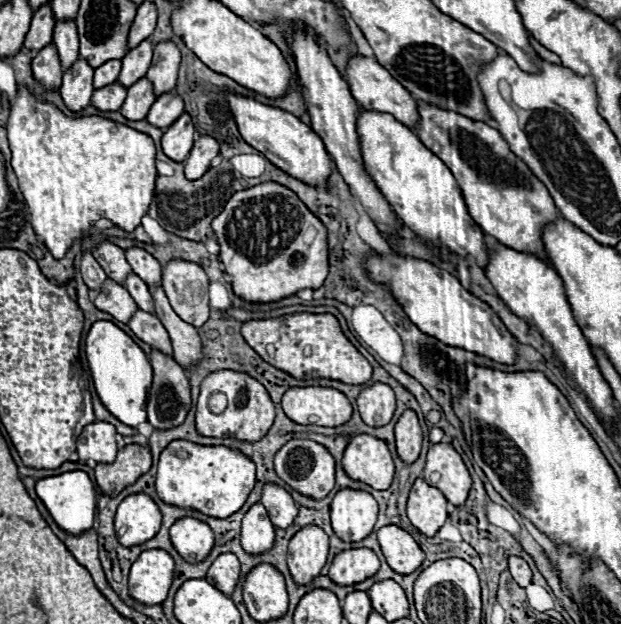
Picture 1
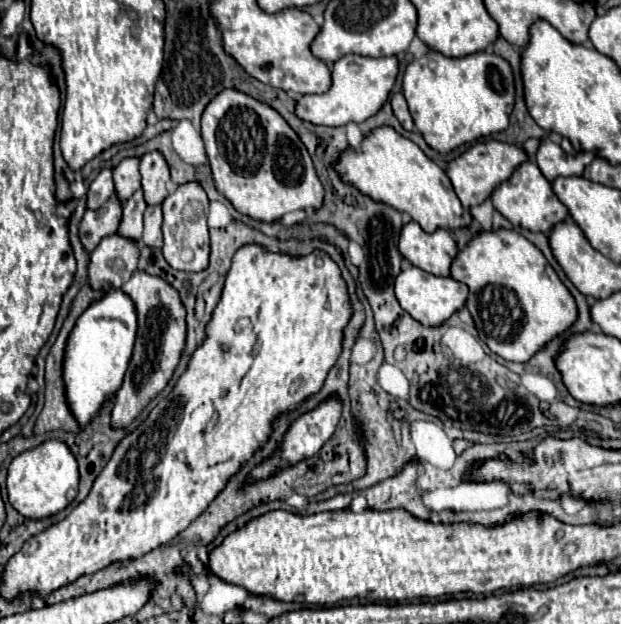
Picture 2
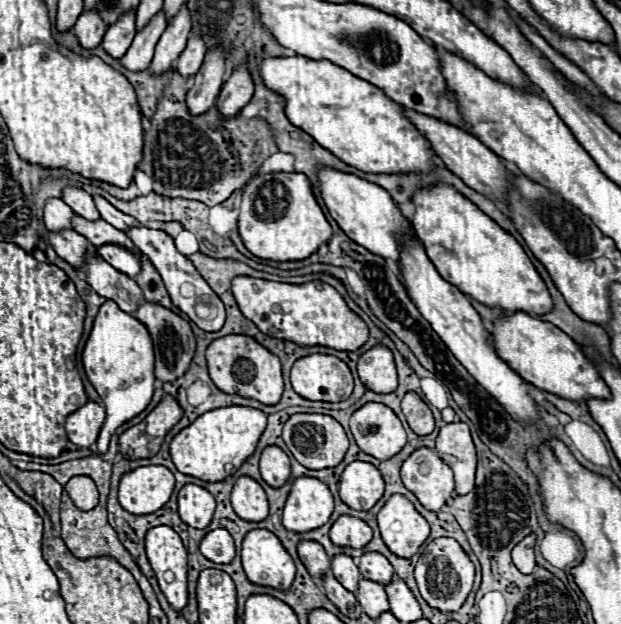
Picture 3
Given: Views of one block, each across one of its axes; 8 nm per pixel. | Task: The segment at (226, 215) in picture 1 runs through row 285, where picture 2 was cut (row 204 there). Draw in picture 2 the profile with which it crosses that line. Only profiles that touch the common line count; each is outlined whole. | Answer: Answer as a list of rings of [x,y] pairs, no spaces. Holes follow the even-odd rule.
[[[224,90],[206,106],[202,114],[202,140],[206,144],[206,154],[212,168],[216,190],[222,196],[226,196],[238,212],[254,220],[276,222],[284,214],[294,210],[320,208],[324,198],[324,188],[314,172],[310,154],[306,146],[300,142],[300,138],[296,136],[296,132],[286,124],[286,120],[274,108],[238,90]]]

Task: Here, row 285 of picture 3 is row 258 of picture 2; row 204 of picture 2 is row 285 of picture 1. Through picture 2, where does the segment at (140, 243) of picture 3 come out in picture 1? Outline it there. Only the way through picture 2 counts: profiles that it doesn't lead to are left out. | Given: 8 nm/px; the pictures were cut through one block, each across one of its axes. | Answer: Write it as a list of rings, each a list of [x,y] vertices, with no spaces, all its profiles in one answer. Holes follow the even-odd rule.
[[[170,260],[162,266],[162,288],[174,312],[196,328],[208,320],[208,282],[206,272],[196,262]]]

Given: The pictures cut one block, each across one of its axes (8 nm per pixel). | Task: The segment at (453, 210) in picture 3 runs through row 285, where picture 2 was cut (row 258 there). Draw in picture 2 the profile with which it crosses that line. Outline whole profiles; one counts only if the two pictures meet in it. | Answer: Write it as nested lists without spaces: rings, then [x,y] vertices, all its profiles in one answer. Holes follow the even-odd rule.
[[[480,230],[464,248],[458,250],[456,258],[450,264],[450,276],[458,282],[464,282],[470,288],[466,308],[474,318],[476,330],[480,338],[488,344],[488,348],[504,360],[530,360],[546,342],[562,334],[576,320],[576,304],[568,288],[560,282],[558,274],[548,264],[544,254],[514,230]]]

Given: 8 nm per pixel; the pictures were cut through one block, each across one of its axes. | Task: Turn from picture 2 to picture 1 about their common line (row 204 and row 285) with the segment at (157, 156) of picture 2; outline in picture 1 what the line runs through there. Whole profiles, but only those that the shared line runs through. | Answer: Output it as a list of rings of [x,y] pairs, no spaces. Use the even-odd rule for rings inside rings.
[[[128,248],[126,250],[126,260],[132,266],[132,272],[136,272],[148,286],[152,284],[160,284],[160,276],[162,276],[162,266],[160,262],[148,254],[144,248]]]

